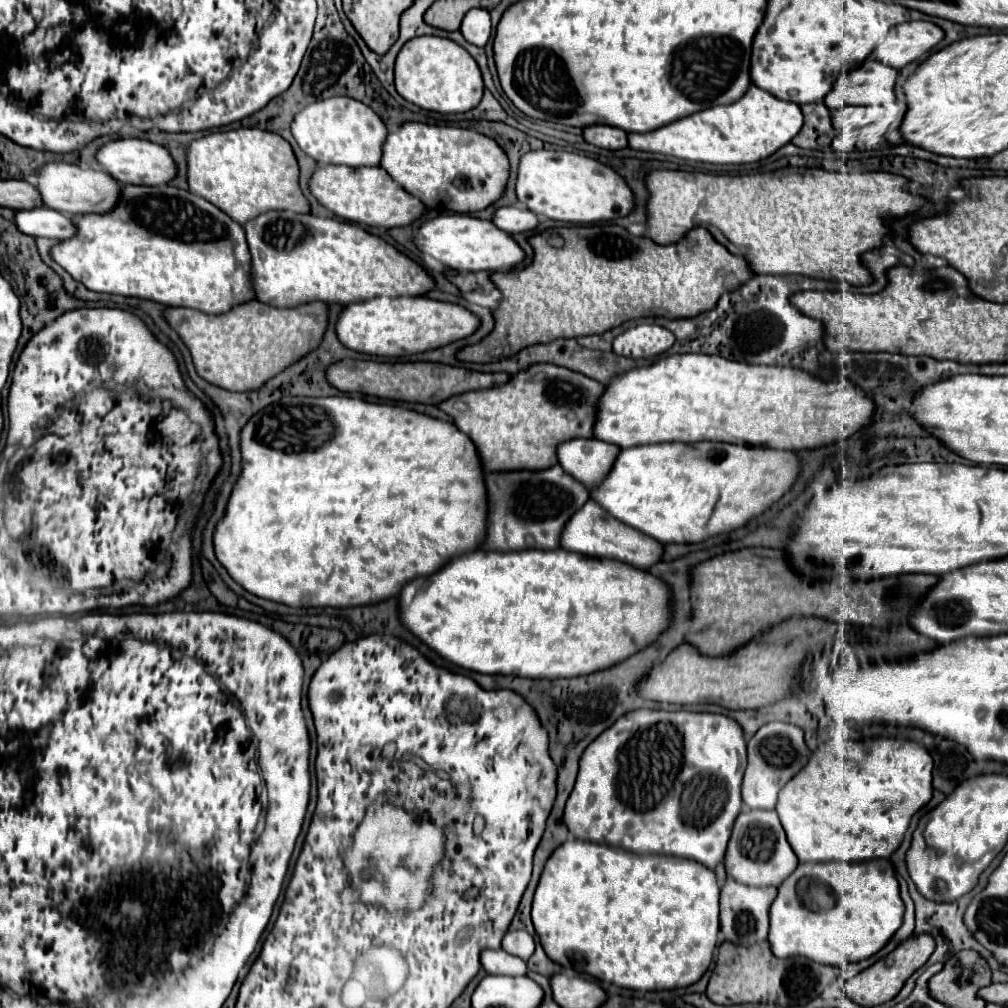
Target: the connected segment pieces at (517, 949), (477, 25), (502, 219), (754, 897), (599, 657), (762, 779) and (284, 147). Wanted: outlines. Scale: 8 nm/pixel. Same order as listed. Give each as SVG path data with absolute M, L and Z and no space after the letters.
M511 930L503 936L503 950L523 960L529 960L529 956L535 950L533 936L527 930Z
M471 10L465 14L461 34L475 46L485 46L491 36L491 16L487 10Z
M503 206L497 208L491 222L495 222L503 232L515 234L515 232L527 232L537 226L537 216L529 212L527 208L517 206Z
M727 876L723 888L721 888L721 932L729 942L735 942L739 946L751 946L755 942L767 940L769 930L769 906L777 896L777 888L765 886L765 888L753 888L747 884L741 884Z
M563 548L557 550L523 550L523 552L485 552L475 550L461 556L455 556L449 564L445 564L441 570L437 570L431 576L409 580L401 592L399 592L399 620L401 624L417 636L421 642L425 642L433 652L437 652L441 658L473 672L481 674L509 674L509 676L523 676L523 678L575 678L583 674L591 674L597 670L603 670L607 666L617 664L619 660L625 660L625 656L631 656L639 652L641 648L649 646L661 632L667 628L669 622L669 588L655 576L651 576L645 570L627 566L625 562L615 560L601 560L601 558L589 558L575 552L567 552Z
M769 722L765 726L761 726L757 730L757 734L749 740L747 744L747 770L745 770L745 778L743 778L741 785L742 801L745 802L743 810L773 810L776 812L777 794L779 790L797 774L805 768L809 760L809 750L805 748L805 740L803 740L803 730L799 726L793 724L785 724L785 722Z
M259 128L211 132L185 148L189 192L215 204L241 226L267 210L309 212L309 202L299 190L299 166L291 146L277 134Z

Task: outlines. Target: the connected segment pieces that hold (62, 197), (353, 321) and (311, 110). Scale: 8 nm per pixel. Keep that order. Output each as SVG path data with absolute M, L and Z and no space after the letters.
M47 162L33 172L35 188L39 190L43 206L49 206L59 212L71 214L89 214L89 212L107 212L117 202L119 184L103 170L83 170L77 164L67 162Z
M379 296L343 306L335 324L335 334L343 346L355 352L391 358L391 356L409 356L445 346L449 342L473 334L477 326L479 326L479 318L457 304L431 300L427 296L415 296L415 298Z
M335 96L327 100L317 100L303 108L291 122L291 134L299 148L311 156L317 164L345 164L345 166L377 166L381 156L381 144L387 136L387 128L381 118L365 104Z

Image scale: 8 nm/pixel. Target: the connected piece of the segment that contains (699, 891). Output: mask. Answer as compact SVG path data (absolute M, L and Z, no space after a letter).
M577 838L565 840L547 860L541 880L535 890L533 898L533 908L531 908L531 920L535 926L535 932L539 936L539 942L547 956L561 964L563 968L573 968L577 972L585 972L601 982L617 984L621 988L631 988L631 990L675 990L675 988L687 988L695 984L709 968L713 950L717 946L717 934L719 934L719 886L715 872L709 870L707 866L687 860L687 858L675 858L675 856L659 856L659 854L631 854L619 848L611 848L607 844L595 844L595 842L583 842Z

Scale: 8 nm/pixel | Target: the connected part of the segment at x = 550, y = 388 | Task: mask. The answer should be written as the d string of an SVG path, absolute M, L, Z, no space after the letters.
M533 364L523 372L511 374L509 380L501 386L493 386L487 390L473 390L459 396L451 396L439 404L439 408L449 414L455 426L471 438L477 446L481 468L485 472L499 472L499 470L539 470L557 464L555 446L563 440L571 438L591 438L593 428L593 414L595 402L603 392L603 384L587 378L579 372L555 366L555 364Z

